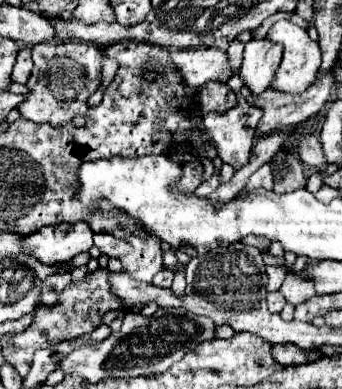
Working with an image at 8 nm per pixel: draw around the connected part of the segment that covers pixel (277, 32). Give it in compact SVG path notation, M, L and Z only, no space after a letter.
M277 20L267 32L267 40L283 46L283 60L281 60L281 66L275 74L275 80L273 80L271 88L275 88L279 92L289 92L289 94L305 92L311 86L311 82L315 80L319 64L321 64L321 50L317 46L317 42L313 42L309 38L305 28L293 24L291 20Z

